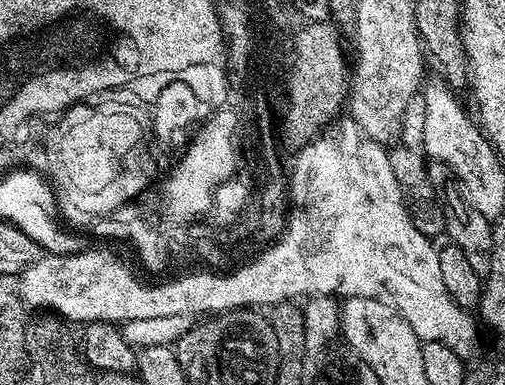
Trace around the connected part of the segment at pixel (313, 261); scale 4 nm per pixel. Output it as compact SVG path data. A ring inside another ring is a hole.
M333 120L323 132L313 137L295 154L292 177L287 182L290 208L287 210L287 221L279 240L261 248L254 257L240 263L244 265L237 269L232 269L229 273L184 271L179 274L181 277L176 277L173 281L147 285L146 282L139 281L114 254L107 253L104 249L88 247L76 256L41 255L33 265L27 265L18 277L20 300L33 310L51 311L55 316L69 322L123 323L134 319L155 319L161 315L218 315L245 307L271 307L285 299L296 297L331 297L339 295L338 293L344 293L345 298L380 297L383 294L388 304L400 312L402 319L406 319L406 323L414 327L414 335L418 335L421 342L445 344L460 358L468 359L480 345L480 333L476 330L477 318L473 314L472 318L468 314L471 312L449 293L446 279L442 279L442 270L438 268L438 249L433 238L422 235L422 231L414 227L404 193L394 177L389 150L368 137L356 121L339 120Z

